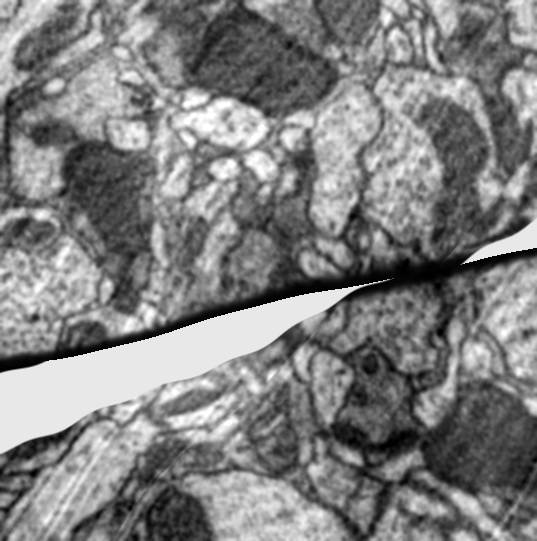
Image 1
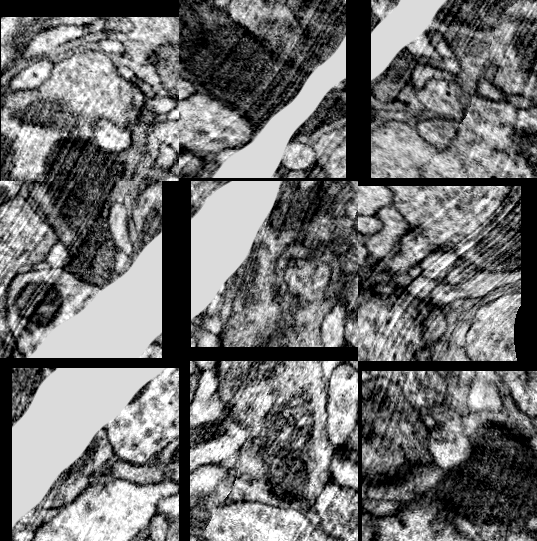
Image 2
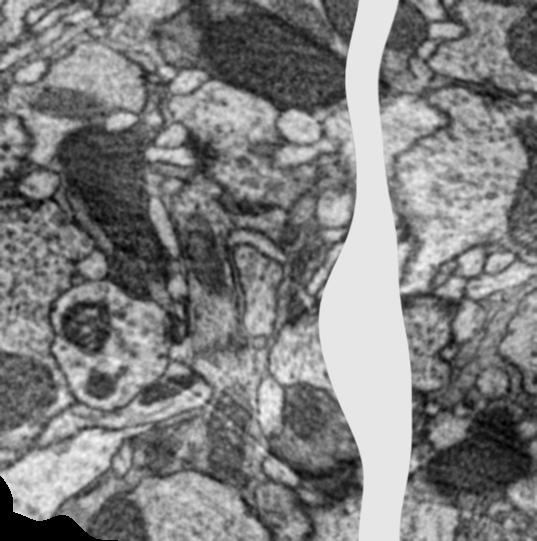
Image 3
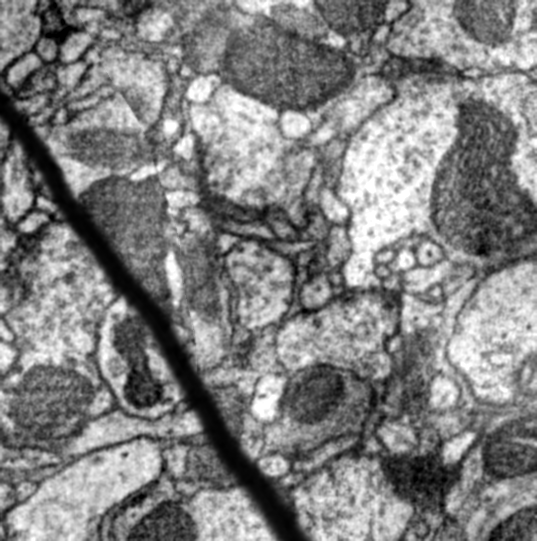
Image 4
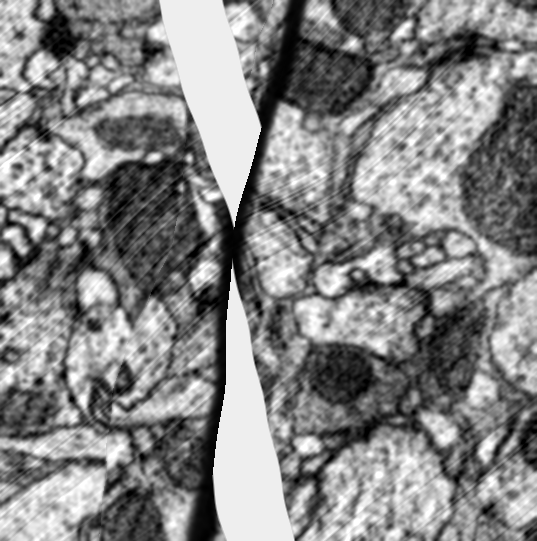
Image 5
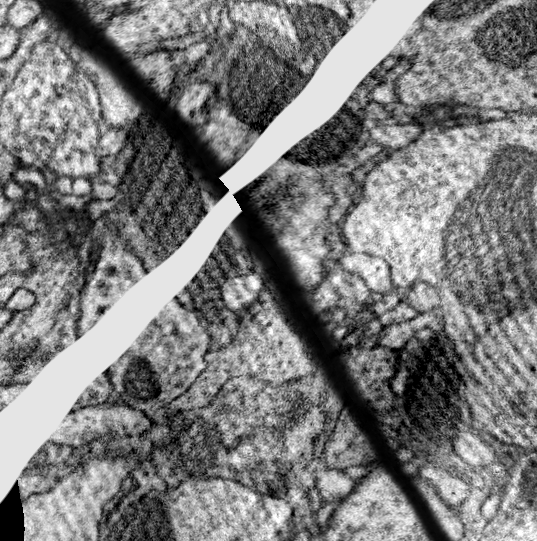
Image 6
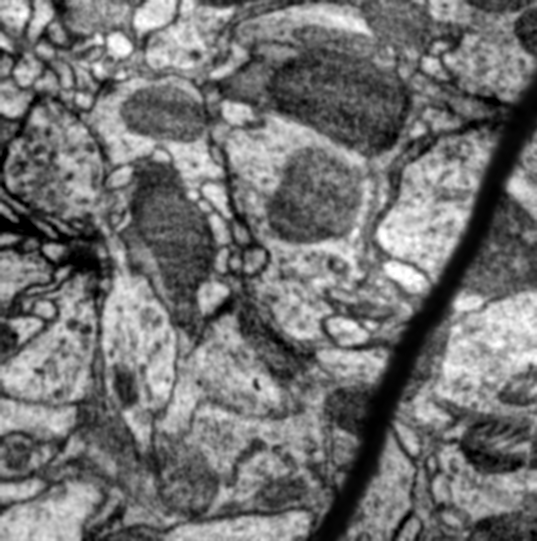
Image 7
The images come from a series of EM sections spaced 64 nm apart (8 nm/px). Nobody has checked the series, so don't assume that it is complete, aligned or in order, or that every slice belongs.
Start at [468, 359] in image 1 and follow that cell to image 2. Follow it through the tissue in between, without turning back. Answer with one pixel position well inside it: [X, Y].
[485, 396]

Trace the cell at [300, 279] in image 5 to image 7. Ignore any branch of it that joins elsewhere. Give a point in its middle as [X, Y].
[301, 201]

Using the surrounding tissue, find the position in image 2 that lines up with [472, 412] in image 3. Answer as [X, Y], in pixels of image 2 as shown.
[475, 435]

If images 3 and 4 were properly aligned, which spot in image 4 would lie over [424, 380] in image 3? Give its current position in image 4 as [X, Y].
[370, 375]

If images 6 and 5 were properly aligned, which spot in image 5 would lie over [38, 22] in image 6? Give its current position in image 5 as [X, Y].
[15, 103]

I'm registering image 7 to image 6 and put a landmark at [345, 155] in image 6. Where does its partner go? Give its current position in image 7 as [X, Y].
[384, 138]

